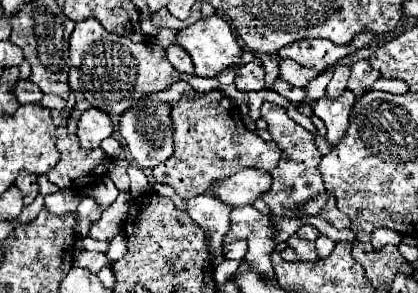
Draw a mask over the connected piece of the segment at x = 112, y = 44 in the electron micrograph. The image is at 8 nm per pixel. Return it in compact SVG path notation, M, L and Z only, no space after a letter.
M88 18L76 24L72 36L70 36L70 88L74 92L80 92L94 108L104 110L110 116L120 116L124 110L128 110L134 102L144 100L148 94L160 92L170 88L174 82L184 80L197 92L209 92L220 90L224 92L236 105L247 103L249 116L256 121L260 118L260 107L264 101L287 108L294 104L290 100L280 96L272 90L258 92L241 92L235 84L220 84L217 78L203 78L197 75L188 75L176 72L170 62L166 60L165 50L155 44L146 42L132 42L128 36L116 36L112 32L106 32L102 24L96 18Z

